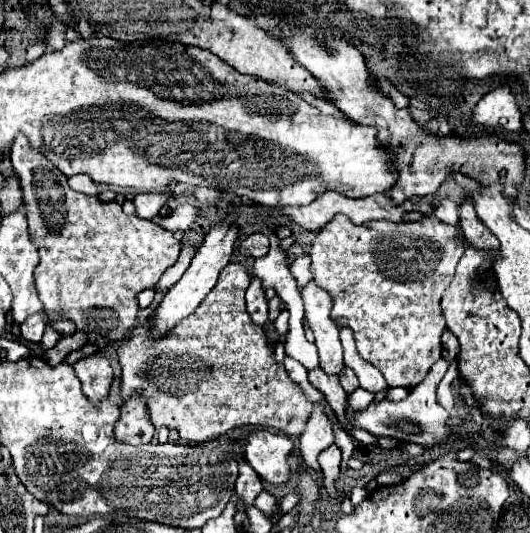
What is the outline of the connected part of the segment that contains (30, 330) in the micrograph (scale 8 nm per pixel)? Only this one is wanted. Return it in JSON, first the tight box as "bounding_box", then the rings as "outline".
{"bounding_box":[21,313,45,343],"outline":[[[43,313],[31,315],[31,317],[21,325],[21,337],[23,337],[25,341],[31,341],[31,343],[39,343],[41,337],[43,337],[43,331],[45,331],[45,315],[43,315]]]}

